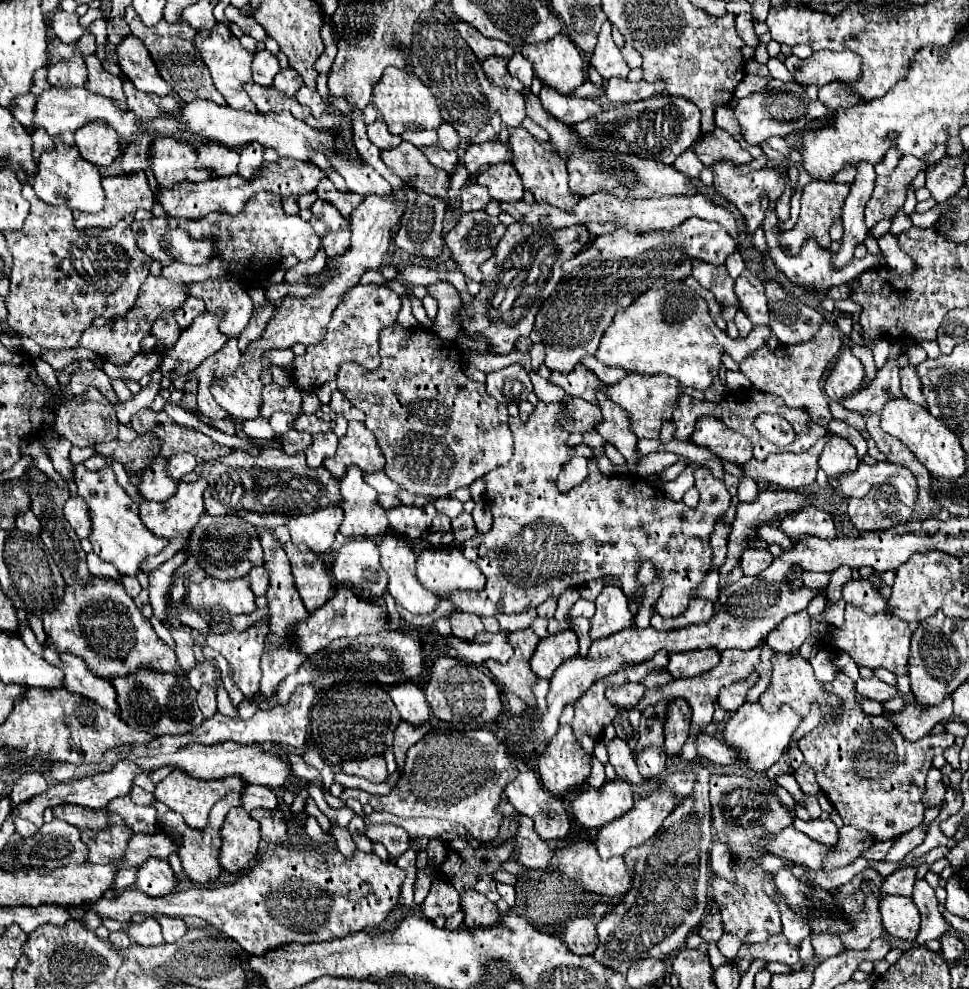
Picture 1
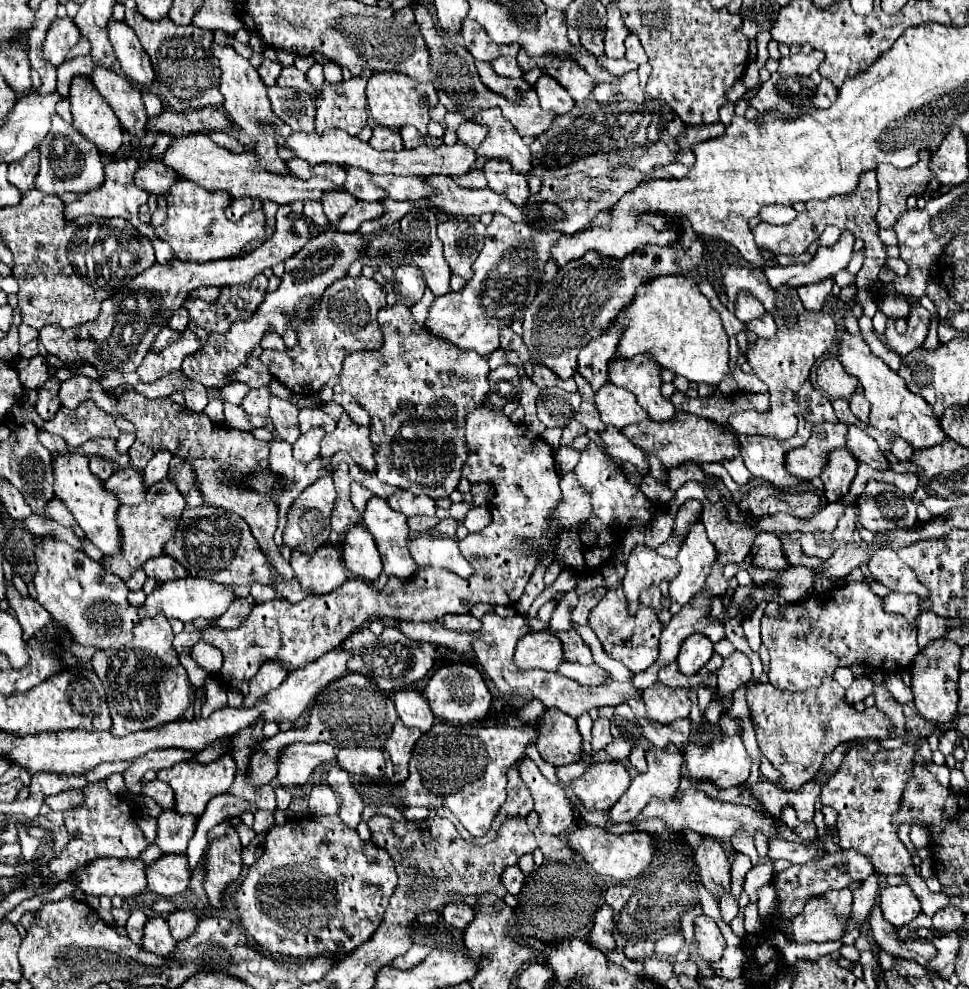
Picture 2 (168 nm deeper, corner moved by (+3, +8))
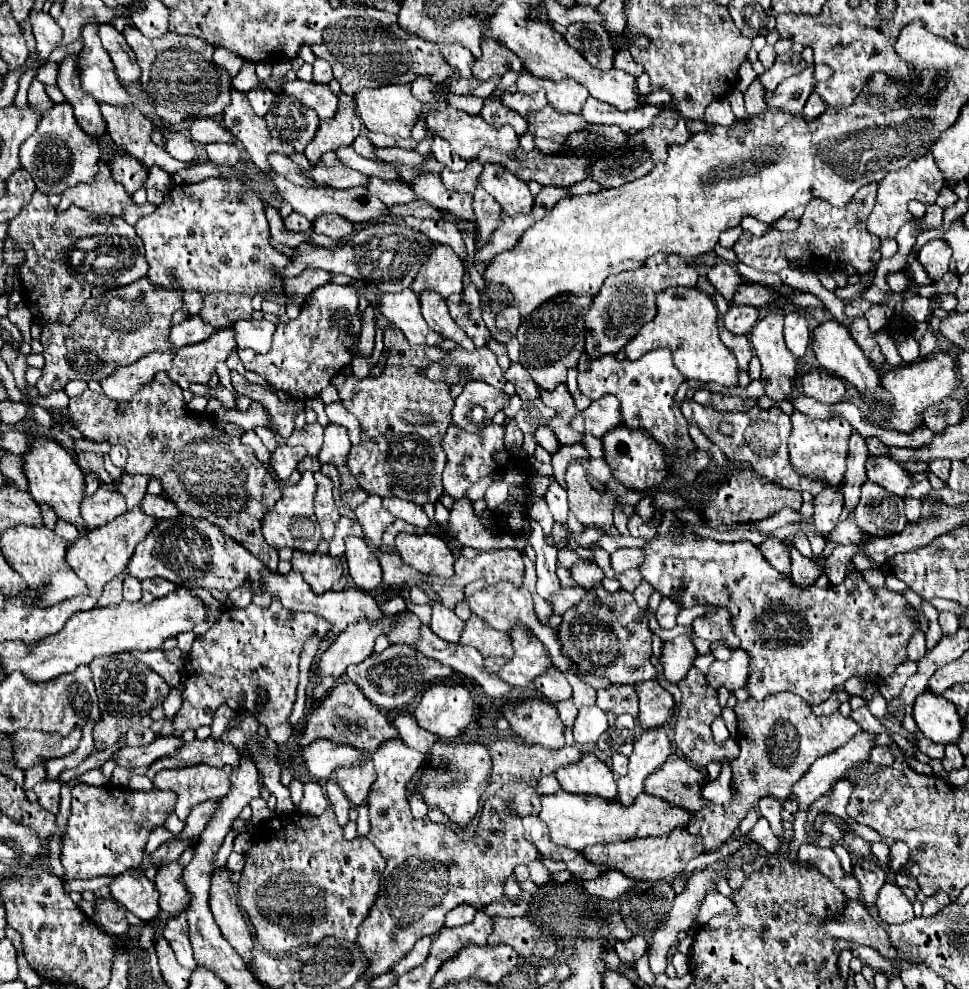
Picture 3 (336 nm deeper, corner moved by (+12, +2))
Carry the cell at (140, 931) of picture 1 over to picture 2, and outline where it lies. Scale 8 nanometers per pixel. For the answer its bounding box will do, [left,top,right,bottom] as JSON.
[143,915,177,957]

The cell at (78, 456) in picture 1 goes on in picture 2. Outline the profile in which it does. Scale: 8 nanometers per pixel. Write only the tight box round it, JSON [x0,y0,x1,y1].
[39,431,69,453]

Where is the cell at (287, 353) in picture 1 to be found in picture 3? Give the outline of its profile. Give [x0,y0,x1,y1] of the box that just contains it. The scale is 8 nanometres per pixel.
[232,319,276,353]

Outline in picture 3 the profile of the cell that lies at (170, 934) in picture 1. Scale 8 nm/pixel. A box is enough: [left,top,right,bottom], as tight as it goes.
[164,913,198,969]

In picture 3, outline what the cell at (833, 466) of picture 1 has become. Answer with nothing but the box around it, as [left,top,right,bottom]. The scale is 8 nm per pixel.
[814,487,844,541]

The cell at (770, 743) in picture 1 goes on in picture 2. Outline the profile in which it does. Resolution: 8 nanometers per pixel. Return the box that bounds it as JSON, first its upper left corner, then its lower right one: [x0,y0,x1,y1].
[683,731,751,789]

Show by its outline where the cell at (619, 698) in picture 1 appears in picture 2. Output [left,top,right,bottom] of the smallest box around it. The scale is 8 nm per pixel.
[557,661,611,685]

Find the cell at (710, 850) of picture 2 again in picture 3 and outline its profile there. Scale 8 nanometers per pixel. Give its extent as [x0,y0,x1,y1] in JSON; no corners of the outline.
[688,693,862,851]

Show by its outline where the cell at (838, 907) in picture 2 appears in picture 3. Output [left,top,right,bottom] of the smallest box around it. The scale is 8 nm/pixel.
[822,901,896,959]

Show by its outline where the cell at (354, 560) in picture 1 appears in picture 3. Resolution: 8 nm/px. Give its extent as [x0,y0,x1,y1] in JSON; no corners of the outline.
[346,537,382,591]

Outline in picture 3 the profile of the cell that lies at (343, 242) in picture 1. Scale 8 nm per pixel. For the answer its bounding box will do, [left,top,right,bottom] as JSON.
[390,199,444,219]

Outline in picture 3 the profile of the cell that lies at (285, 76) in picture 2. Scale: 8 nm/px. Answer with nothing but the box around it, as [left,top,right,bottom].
[284,79,338,119]

